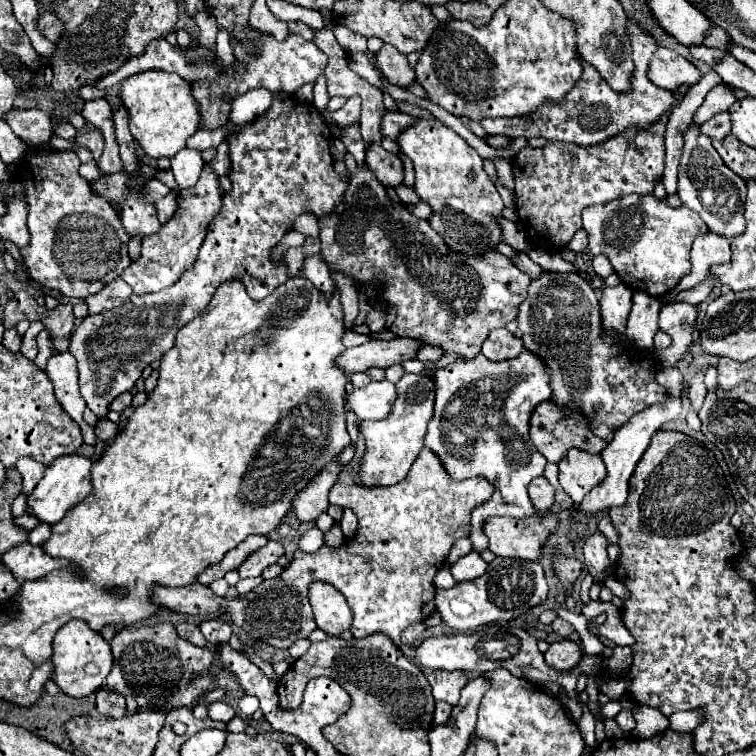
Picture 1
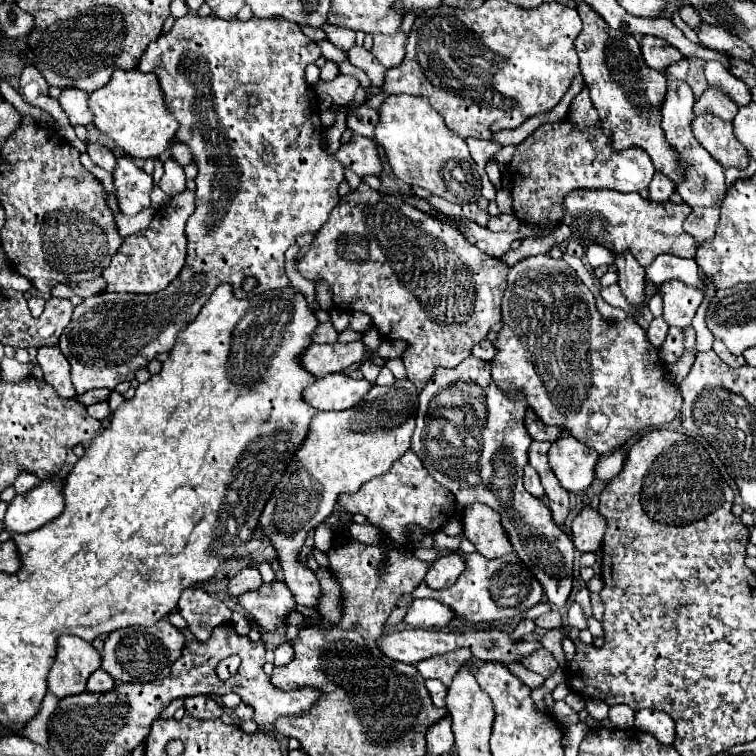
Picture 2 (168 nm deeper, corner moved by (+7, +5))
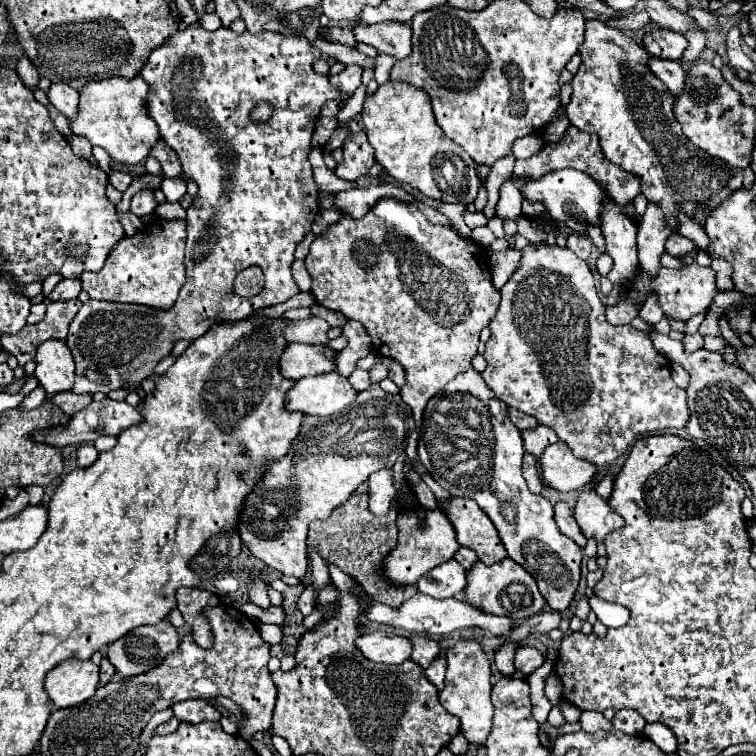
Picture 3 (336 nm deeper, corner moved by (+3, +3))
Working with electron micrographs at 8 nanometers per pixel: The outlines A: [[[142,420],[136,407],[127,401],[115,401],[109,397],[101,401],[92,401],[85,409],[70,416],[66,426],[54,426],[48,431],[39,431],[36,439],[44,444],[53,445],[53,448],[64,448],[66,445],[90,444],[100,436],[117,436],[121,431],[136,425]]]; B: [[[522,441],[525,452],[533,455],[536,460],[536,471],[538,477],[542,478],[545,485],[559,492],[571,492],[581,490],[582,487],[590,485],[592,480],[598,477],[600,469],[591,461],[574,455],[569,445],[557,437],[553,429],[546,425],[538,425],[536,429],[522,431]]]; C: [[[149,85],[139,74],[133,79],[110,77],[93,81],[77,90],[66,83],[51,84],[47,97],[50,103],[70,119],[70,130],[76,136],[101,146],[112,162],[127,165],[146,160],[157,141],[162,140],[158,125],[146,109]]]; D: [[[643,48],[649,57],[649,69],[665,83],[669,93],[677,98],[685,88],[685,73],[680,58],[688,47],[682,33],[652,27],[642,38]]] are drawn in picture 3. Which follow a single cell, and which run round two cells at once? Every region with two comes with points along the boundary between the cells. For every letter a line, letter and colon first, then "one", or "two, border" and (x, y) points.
A: one
B: two, border (560, 440), (551, 444), (541, 454), (539, 461), (542, 477)
C: two, border (80, 90), (76, 116), (70, 119)
D: two, border (650, 56), (665, 59), (679, 60)

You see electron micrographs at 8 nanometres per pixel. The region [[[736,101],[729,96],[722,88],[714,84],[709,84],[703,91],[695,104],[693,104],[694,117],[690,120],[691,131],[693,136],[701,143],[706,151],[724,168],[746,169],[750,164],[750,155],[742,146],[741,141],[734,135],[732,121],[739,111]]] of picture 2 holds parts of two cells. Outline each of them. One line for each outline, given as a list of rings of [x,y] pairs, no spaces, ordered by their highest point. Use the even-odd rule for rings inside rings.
[[[709,84],[701,97],[693,104],[694,116],[704,114],[704,112],[712,112],[724,121],[733,121],[739,108],[732,96],[714,84]]]
[[[712,112],[694,116],[690,120],[693,136],[724,168],[746,169],[750,155],[734,135],[732,121],[724,121]]]

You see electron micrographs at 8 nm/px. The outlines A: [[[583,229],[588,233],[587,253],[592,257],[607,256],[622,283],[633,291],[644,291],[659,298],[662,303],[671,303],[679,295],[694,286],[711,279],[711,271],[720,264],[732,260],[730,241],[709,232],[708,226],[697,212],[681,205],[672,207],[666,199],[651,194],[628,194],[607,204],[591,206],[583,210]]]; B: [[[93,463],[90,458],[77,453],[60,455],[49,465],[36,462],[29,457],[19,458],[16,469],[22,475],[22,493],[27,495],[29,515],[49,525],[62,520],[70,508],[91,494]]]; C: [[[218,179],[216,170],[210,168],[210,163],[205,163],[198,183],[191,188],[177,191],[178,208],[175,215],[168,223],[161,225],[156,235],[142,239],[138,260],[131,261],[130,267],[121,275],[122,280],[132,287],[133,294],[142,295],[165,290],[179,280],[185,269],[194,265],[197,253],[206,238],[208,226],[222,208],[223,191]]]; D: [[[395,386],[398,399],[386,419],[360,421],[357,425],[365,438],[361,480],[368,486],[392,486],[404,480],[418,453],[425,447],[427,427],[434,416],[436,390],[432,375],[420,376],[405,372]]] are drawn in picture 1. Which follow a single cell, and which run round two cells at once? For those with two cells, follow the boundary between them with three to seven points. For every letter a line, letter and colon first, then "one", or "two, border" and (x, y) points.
A: two, border (709, 232), (700, 235), (691, 244), (688, 273), (666, 294), (658, 297)
B: two, border (47, 465), (42, 477), (29, 495)
C: one
D: one

